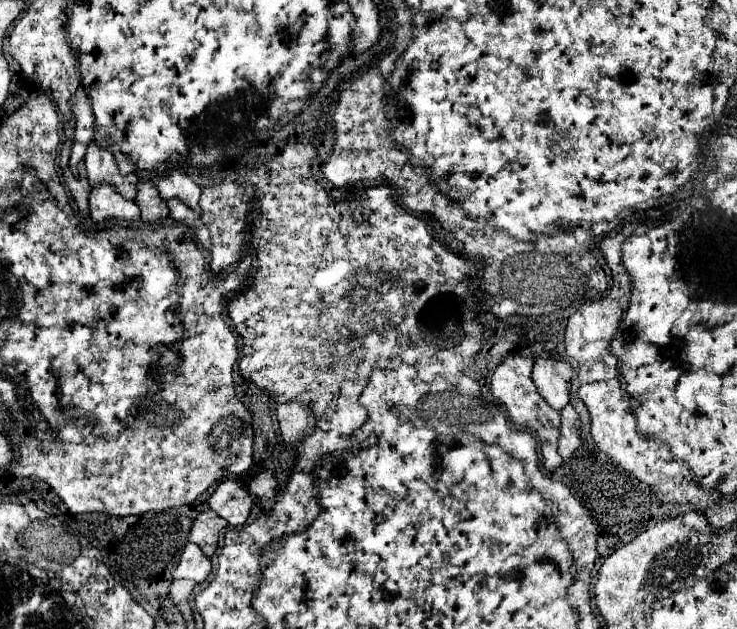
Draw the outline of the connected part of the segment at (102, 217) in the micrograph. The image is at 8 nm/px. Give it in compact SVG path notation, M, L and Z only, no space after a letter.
M102 183L92 189L90 193L90 215L94 223L102 223L108 219L126 219L126 221L138 221L140 209L134 201L128 201L116 193L110 185Z

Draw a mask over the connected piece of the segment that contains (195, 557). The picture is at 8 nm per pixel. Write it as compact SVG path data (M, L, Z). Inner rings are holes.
M188 543L182 553L180 565L174 571L174 579L192 579L192 581L202 583L202 581L206 581L210 571L212 571L210 559L200 551L198 545Z

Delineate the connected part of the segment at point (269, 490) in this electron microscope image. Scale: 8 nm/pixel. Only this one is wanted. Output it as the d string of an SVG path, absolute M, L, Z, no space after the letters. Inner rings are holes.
M262 471L258 473L252 481L250 481L250 491L256 495L256 497L262 497L262 499L272 499L276 497L278 493L278 481L276 477L270 473L270 471Z

